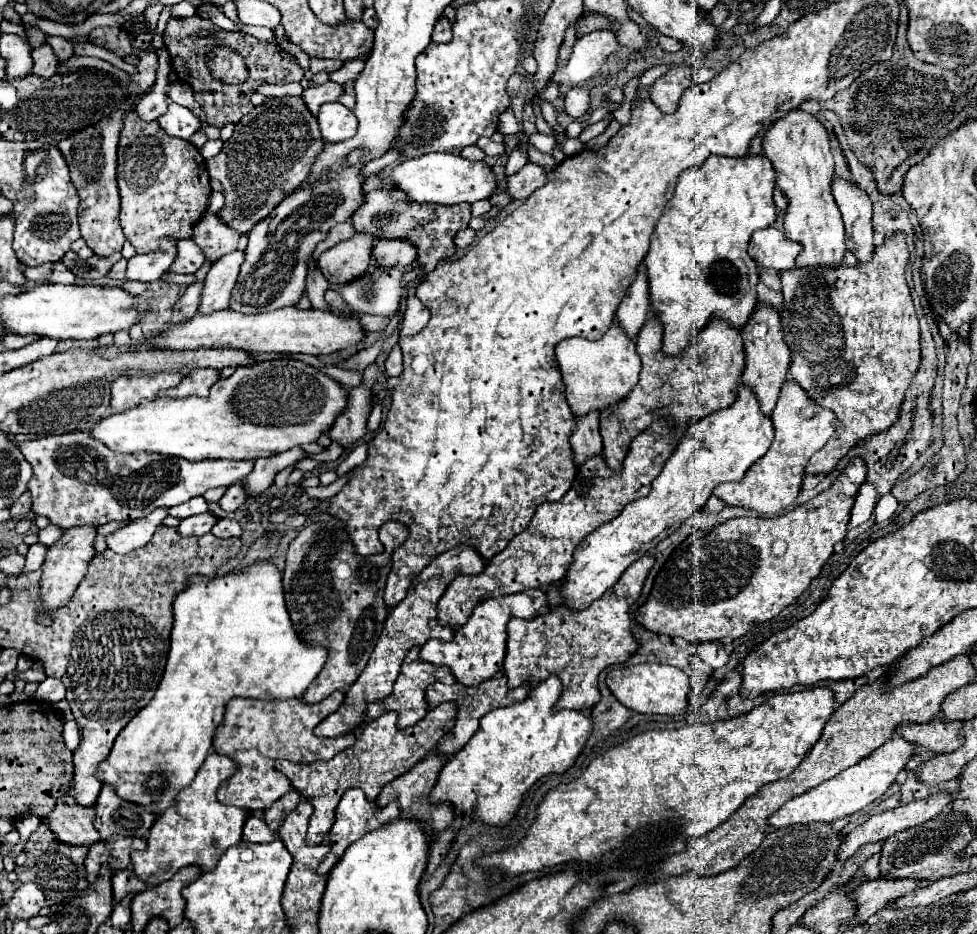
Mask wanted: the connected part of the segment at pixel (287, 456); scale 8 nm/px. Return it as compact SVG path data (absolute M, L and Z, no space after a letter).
M290 448L286 452L280 452L276 456L268 456L268 458L260 458L260 460L254 460L254 468L252 468L252 474L248 474L244 478L244 488L248 488L248 496L260 496L268 486L272 486L274 482L274 476L294 464L296 460L302 460L306 454L300 450L300 448Z

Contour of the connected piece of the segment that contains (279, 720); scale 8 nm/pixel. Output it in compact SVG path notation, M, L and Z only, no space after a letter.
M334 692L326 700L318 704L302 704L300 698L292 698L286 702L278 700L248 700L234 698L224 714L222 724L218 726L212 748L214 752L228 756L236 762L236 774L220 784L218 800L228 806L244 808L246 812L264 812L274 804L280 796L288 792L288 778L274 768L274 760L284 758L294 764L310 764L320 760L330 760L344 748L354 744L354 734L344 734L338 738L318 738L314 736L314 728L344 700L344 692Z

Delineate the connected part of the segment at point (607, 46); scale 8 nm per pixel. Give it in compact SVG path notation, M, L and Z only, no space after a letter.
M598 30L576 40L574 52L566 66L558 66L552 74L552 82L578 86L584 80L596 76L600 66L618 50L618 40L610 30Z

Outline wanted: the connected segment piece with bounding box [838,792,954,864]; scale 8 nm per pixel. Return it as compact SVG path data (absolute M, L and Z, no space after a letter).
M936 792L936 794L930 794L930 796L922 798L922 800L914 800L914 802L910 802L910 804L898 806L898 808L894 808L894 810L888 810L888 812L880 812L880 814L870 816L864 824L860 824L858 828L854 828L854 830L846 836L846 840L844 840L844 844L840 846L840 852L838 852L838 862L844 864L862 844L886 840L886 838L890 838L892 834L900 832L900 830L906 830L906 828L912 828L912 826L922 824L922 822L926 822L926 820L932 820L936 814L940 814L940 812L950 804L950 800L954 800L954 794L950 794L950 792Z

